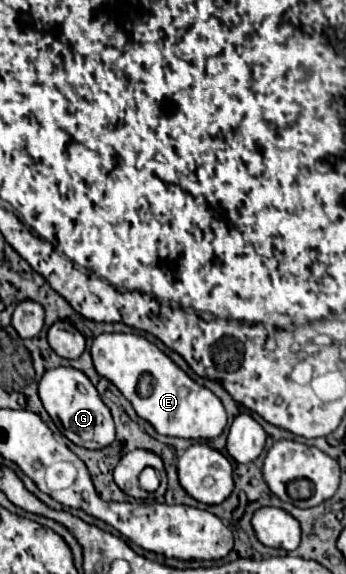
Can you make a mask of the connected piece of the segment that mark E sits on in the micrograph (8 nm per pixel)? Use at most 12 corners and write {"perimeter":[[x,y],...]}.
{"perimeter":[[145,337],[93,339],[95,371],[159,435],[223,433],[219,397]]}

